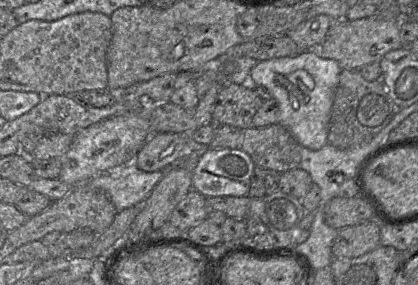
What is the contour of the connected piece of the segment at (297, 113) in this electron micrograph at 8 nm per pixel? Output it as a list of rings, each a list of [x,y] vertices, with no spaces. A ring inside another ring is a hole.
[[[316,49],[295,56],[258,61],[249,74],[249,85],[266,87],[279,106],[279,123],[301,146],[318,150],[328,143],[334,94],[342,71],[336,60],[323,58]]]

